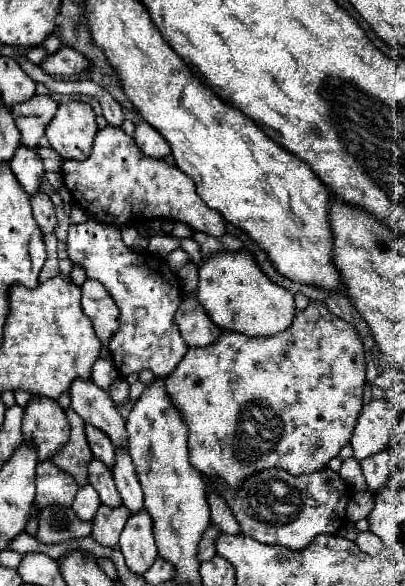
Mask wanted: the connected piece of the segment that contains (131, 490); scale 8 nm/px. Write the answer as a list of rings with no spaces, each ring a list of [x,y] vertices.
[[[116,448],[116,462],[114,462],[114,468],[112,468],[112,476],[114,476],[116,488],[122,496],[124,506],[130,512],[138,512],[138,508],[142,510],[144,492],[140,488],[136,468],[134,468],[134,462],[130,460],[128,448]]]

